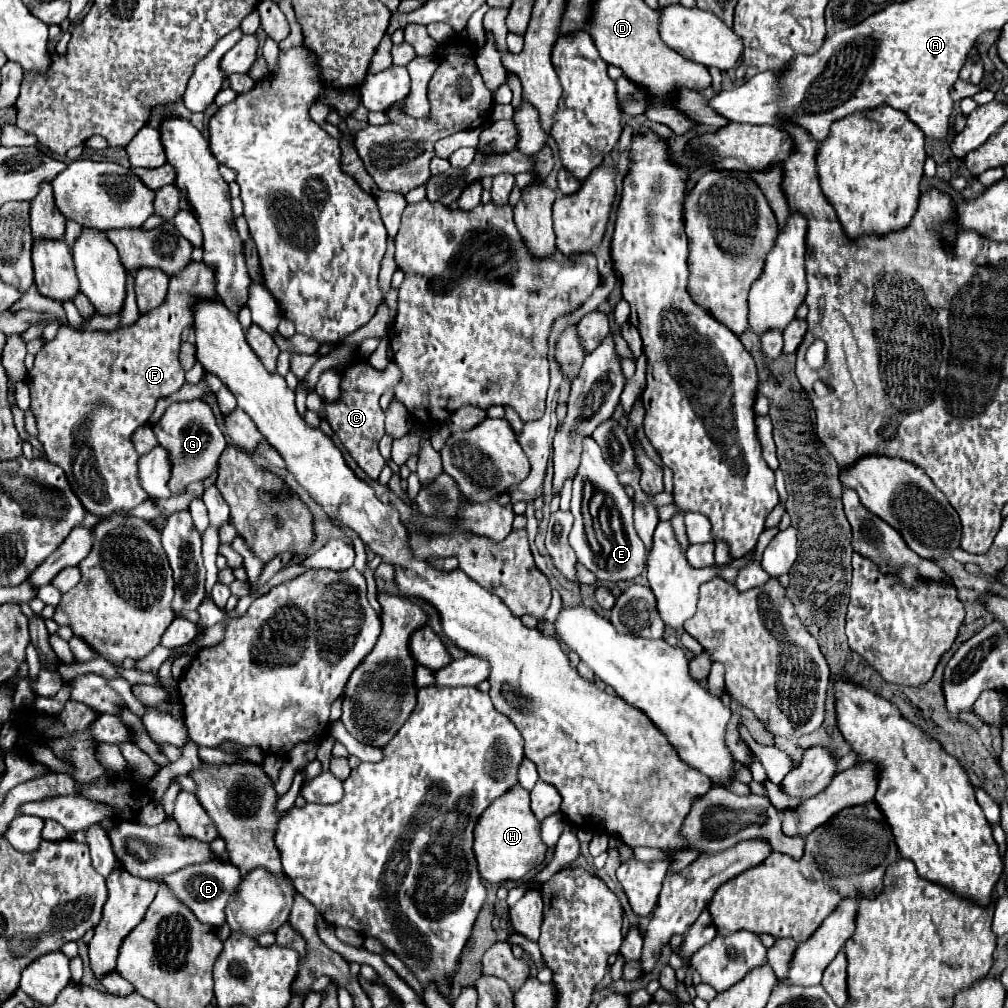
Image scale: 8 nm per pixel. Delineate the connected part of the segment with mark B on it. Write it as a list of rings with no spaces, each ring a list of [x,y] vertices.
[[[209,860],[201,864],[189,864],[179,872],[173,872],[171,876],[161,876],[157,880],[171,884],[179,900],[183,900],[183,904],[187,904],[187,908],[191,908],[191,912],[201,922],[219,928],[225,922],[225,906],[235,898],[235,888],[239,888],[241,884],[241,872],[229,860]]]

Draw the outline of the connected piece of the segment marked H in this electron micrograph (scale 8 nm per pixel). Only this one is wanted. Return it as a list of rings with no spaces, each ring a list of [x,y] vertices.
[[[515,784],[509,792],[505,792],[487,806],[483,816],[479,816],[475,824],[473,836],[473,852],[479,864],[479,874],[487,882],[517,882],[545,860],[547,846],[539,838],[539,820],[531,812],[529,792],[519,784]]]

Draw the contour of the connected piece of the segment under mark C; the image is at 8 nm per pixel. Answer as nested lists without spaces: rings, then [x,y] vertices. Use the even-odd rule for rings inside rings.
[[[359,360],[343,372],[343,396],[339,404],[325,406],[319,412],[319,416],[325,416],[329,420],[333,432],[341,438],[343,446],[351,452],[357,464],[373,480],[377,480],[381,468],[385,466],[385,460],[379,452],[379,440],[385,434],[385,412],[379,406],[379,398],[385,390],[393,390],[395,384],[399,384],[399,380],[401,380],[401,370],[395,362],[389,362],[385,370],[377,370],[369,362]]]

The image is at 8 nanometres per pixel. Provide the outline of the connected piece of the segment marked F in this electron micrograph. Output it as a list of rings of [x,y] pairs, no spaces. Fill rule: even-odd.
[[[203,260],[191,262],[183,272],[187,274],[173,276],[171,302],[163,302],[155,310],[141,314],[131,326],[121,326],[111,332],[63,328],[63,332],[57,332],[57,336],[41,348],[29,370],[27,386],[31,390],[31,410],[37,418],[37,438],[47,460],[65,470],[71,488],[75,488],[75,494],[91,514],[109,516],[111,512],[133,510],[147,498],[137,480],[139,454],[131,444],[131,434],[141,424],[149,422],[159,398],[171,396],[183,386],[185,370],[179,364],[181,332],[185,326],[193,324],[195,304],[217,298],[215,272],[211,272]]]

